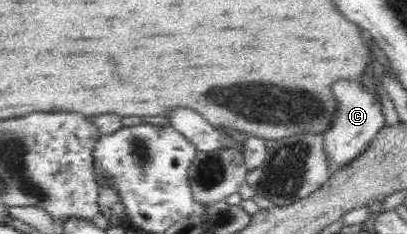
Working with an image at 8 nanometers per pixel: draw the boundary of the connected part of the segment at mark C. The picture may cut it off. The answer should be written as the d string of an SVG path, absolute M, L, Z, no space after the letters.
M340 79L338 83L332 85L332 95L336 99L335 115L331 120L331 127L328 132L323 134L324 150L328 158L328 168L330 174L337 173L344 165L352 162L358 155L361 155L366 147L382 129L388 127L385 125L385 116L382 113L382 103L379 97L376 97L367 90L367 87Z

